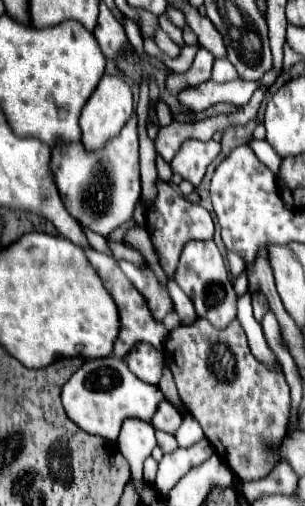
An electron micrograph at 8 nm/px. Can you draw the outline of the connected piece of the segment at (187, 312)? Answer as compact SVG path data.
M168 281L168 293L170 293L170 299L174 303L174 311L178 313L180 317L180 325L190 325L196 321L196 311L194 311L194 305L192 301L188 301L188 297L184 297L184 293L180 293L180 287L176 285L176 281Z

